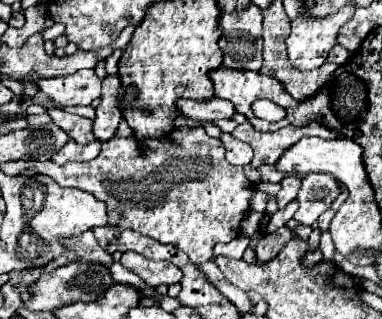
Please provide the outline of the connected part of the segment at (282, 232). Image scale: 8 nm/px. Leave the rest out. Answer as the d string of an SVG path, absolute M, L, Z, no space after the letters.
M281 227L279 231L275 231L271 235L263 235L255 247L255 257L265 263L265 261L273 259L291 239L293 239L293 235L291 235L291 229L287 229L287 227Z

